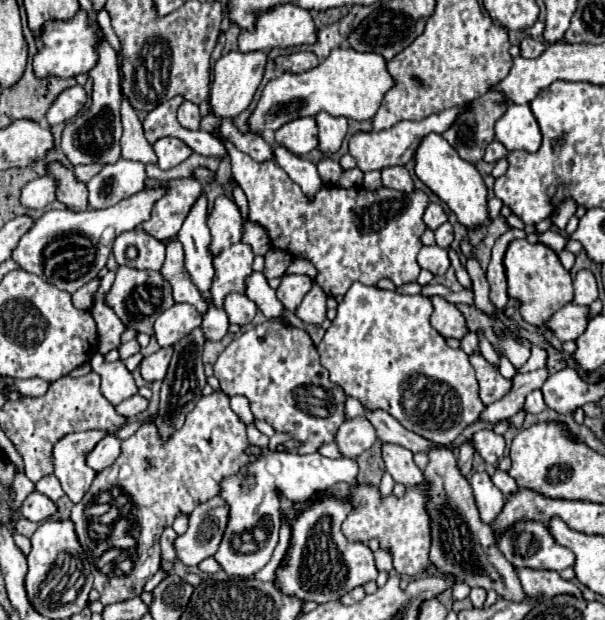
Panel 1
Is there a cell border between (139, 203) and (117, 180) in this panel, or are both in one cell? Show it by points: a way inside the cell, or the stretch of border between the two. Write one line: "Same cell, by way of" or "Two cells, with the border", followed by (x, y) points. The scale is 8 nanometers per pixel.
Two cells, with the border (89, 207), (96, 210), (110, 208), (110, 206), (115, 206), (118, 202), (141, 192), (147, 185)

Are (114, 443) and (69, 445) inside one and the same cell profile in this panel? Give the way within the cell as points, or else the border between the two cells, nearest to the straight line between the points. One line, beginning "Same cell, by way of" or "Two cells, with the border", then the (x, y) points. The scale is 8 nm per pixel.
Two cells, with the border (97, 473), (85, 463), (85, 457), (100, 440), (111, 434)

